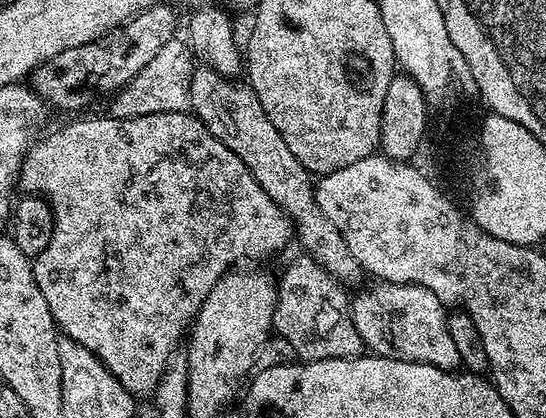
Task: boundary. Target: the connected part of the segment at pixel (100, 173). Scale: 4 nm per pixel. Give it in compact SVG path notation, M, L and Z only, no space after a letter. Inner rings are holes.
M191 113L182 114L147 114L146 116L134 116L133 118L84 118L81 122L72 122L61 130L53 132L49 138L44 138L40 143L30 145L24 156L19 170L18 186L28 196L39 196L48 203L52 213L52 238L46 248L43 257L52 262L72 262L72 266L44 266L36 270L36 283L46 296L46 304L50 304L52 319L57 327L69 339L79 346L84 346L95 354L113 376L133 396L139 394L155 395L156 385L160 383L160 377L164 375L164 368L168 365L168 359L177 353L176 341L180 333L191 327L196 314L202 308L206 296L218 284L220 277L229 273L235 262L243 258L260 258L263 254L272 254L280 250L294 238L292 219L284 213L266 192L262 192L262 184L254 180L250 168L210 133L200 119Z

